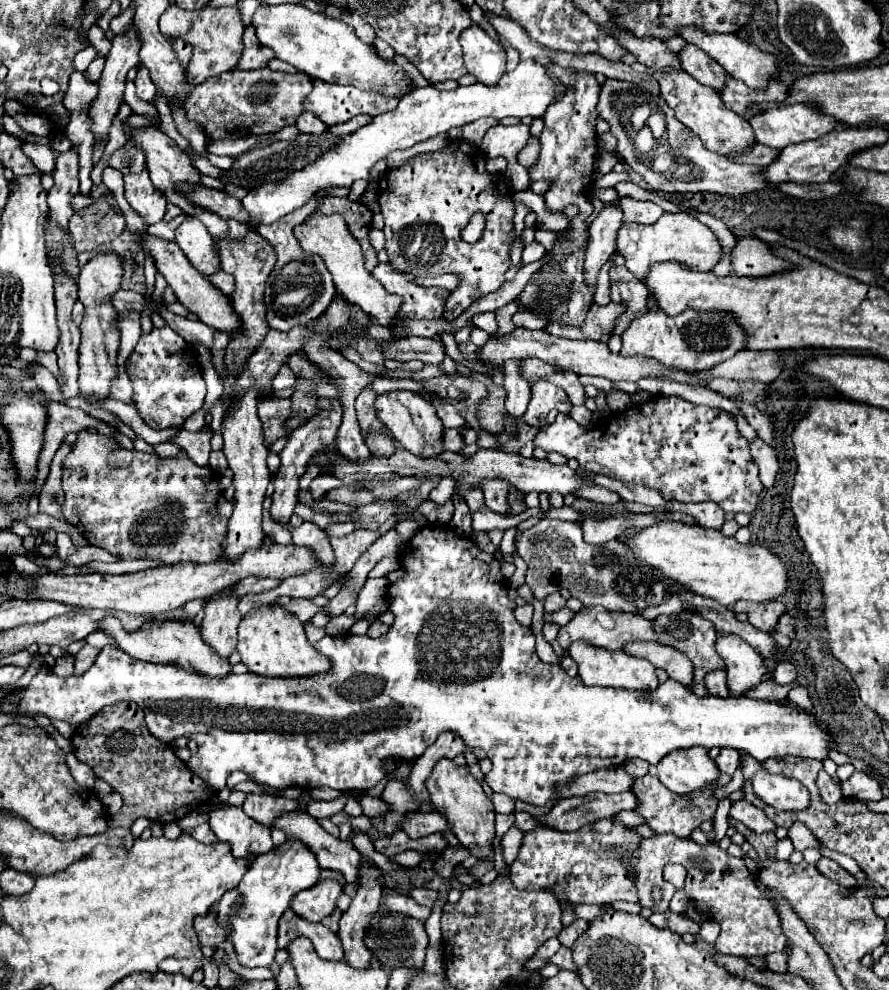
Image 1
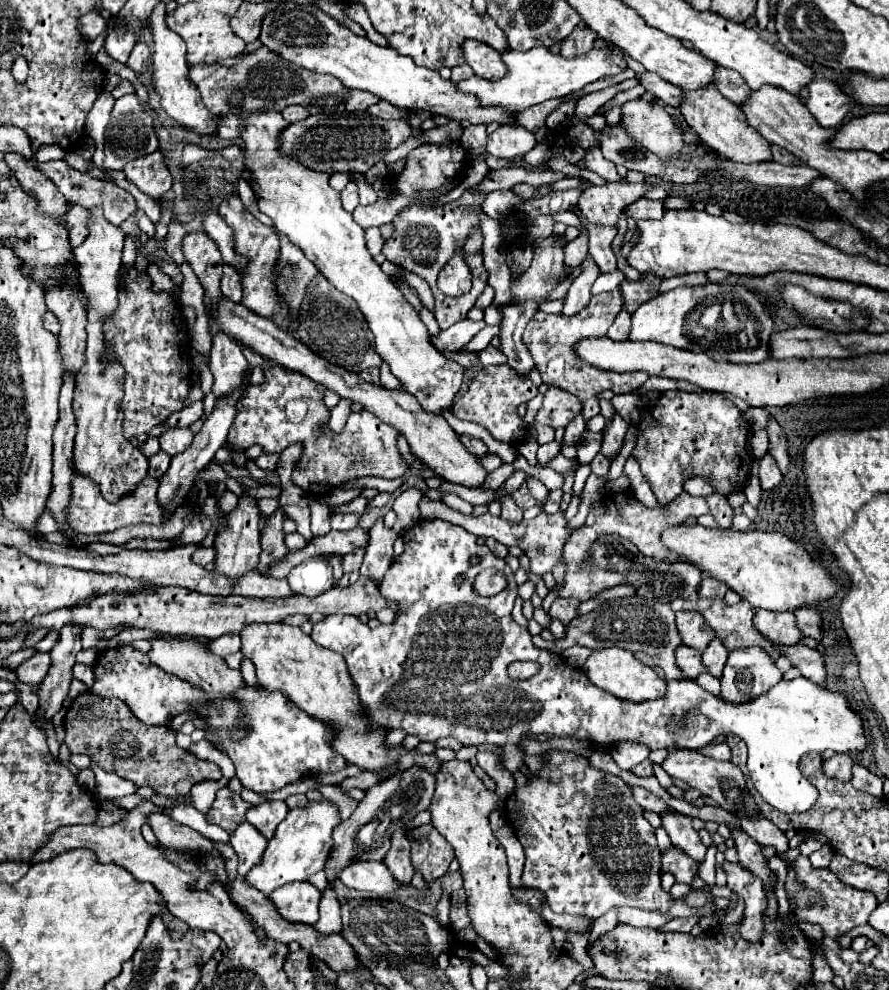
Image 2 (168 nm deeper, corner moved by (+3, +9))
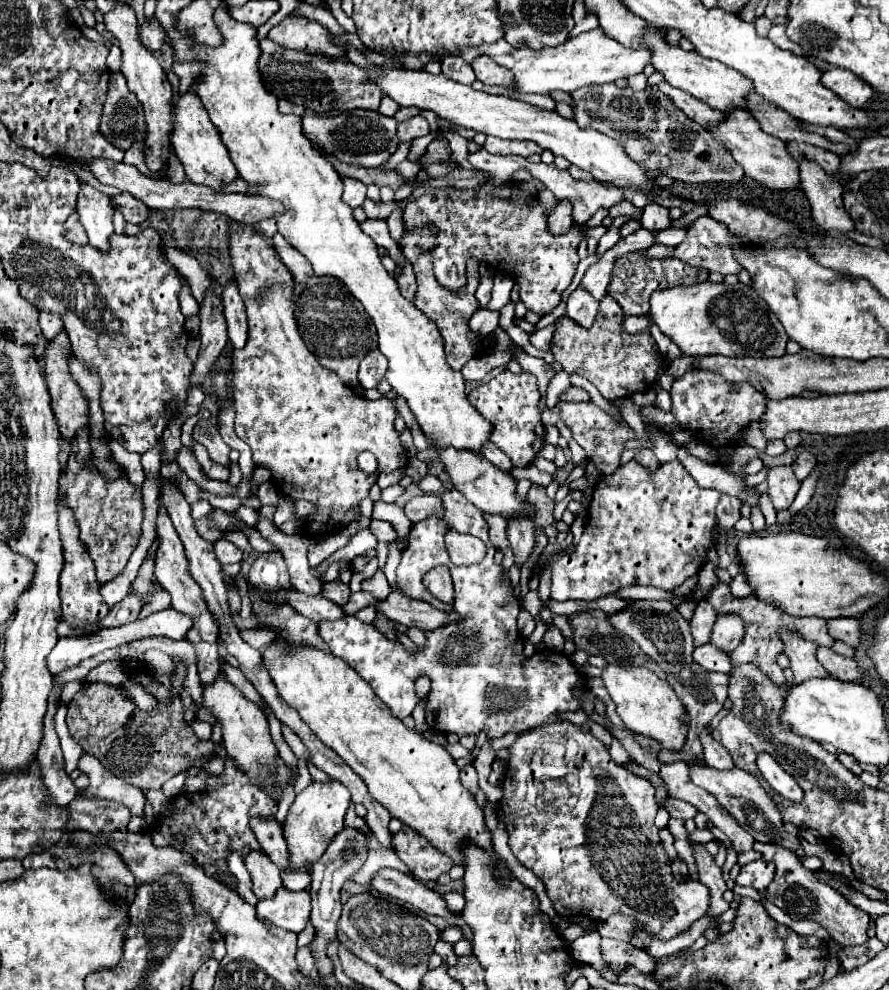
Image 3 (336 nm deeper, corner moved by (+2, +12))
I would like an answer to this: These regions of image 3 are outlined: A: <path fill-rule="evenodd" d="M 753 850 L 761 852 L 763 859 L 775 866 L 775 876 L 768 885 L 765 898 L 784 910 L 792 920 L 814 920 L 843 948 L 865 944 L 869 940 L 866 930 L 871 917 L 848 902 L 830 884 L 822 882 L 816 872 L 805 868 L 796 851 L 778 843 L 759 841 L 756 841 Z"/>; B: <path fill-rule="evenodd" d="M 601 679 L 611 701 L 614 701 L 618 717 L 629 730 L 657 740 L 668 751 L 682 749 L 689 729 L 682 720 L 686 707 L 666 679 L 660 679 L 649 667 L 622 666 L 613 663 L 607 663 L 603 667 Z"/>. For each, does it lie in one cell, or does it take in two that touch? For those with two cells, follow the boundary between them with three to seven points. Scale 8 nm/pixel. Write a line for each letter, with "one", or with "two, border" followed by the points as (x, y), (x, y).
A: one
B: one

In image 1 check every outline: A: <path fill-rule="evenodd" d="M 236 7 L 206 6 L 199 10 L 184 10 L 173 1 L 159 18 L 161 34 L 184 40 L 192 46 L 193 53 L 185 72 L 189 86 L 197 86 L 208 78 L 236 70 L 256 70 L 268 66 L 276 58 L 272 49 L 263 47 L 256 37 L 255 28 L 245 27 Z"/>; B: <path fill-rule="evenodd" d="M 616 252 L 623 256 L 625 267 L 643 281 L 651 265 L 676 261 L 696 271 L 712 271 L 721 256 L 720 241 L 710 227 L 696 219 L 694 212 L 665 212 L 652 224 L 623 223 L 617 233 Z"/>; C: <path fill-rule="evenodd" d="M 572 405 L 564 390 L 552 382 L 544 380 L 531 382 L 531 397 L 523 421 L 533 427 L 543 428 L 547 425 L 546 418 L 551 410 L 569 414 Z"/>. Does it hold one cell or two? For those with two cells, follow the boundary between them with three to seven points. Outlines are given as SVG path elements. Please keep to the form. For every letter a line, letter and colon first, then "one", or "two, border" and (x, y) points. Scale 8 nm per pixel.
A: two, border (245, 27), (242, 35), (242, 49), (239, 59), (234, 66), (235, 68)
B: one
C: one

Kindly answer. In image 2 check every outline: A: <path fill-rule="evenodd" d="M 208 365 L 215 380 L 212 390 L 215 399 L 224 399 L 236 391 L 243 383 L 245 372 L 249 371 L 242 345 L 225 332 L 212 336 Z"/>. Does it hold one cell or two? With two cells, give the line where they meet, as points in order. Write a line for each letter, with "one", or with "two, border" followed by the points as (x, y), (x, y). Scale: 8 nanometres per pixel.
A: one

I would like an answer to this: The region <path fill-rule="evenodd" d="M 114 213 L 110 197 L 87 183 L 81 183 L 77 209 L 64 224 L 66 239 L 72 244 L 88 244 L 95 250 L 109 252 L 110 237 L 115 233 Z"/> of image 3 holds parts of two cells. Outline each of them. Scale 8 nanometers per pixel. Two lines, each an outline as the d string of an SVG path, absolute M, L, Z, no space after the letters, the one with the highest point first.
M81 183L76 211L86 232L87 244L103 253L109 252L110 237L115 233L113 216L116 213L110 197L87 183Z
M76 210L67 218L66 223L64 224L64 229L66 239L72 242L72 244L87 244L87 235L82 224L79 222L79 216Z

